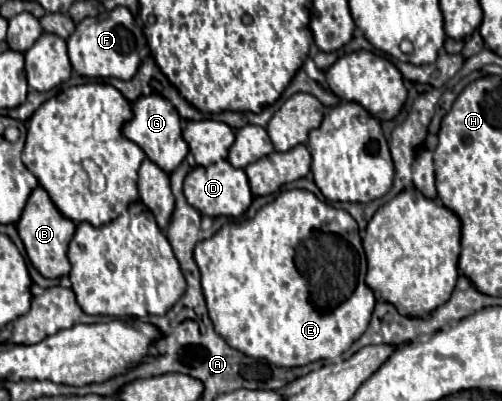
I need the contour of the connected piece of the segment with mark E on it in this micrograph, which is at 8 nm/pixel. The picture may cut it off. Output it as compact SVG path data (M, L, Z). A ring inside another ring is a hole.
M304 189L282 191L272 203L264 205L256 213L254 219L242 221L242 223L228 223L228 225L224 225L214 237L210 237L206 241L200 241L196 245L194 261L196 261L198 269L200 269L202 293L204 293L208 315L210 315L210 319L214 323L216 333L220 337L224 337L230 347L242 351L244 355L254 357L254 359L266 359L268 363L274 363L278 367L302 367L302 365L308 365L308 363L318 361L318 359L334 359L334 357L342 355L366 331L366 327L370 323L370 315L372 315L374 305L376 305L374 293L364 283L364 277L366 277L366 255L364 255L364 249L362 249L362 241L360 241L360 233L358 233L356 221L346 211L336 209L336 207L320 201L316 195L312 195L310 191L304 191Z

